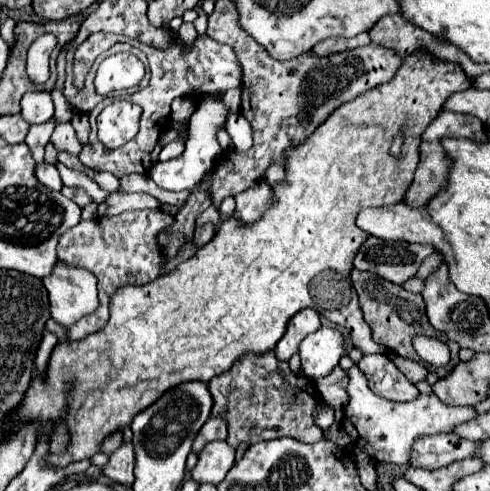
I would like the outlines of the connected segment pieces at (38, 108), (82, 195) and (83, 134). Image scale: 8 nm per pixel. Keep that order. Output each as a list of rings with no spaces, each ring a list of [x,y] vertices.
[[[34,91],[22,97],[22,117],[28,123],[46,123],[54,115],[54,103],[48,91]]]
[[[62,187],[62,193],[72,199],[78,207],[86,207],[92,203],[92,197],[82,187]]]
[[[76,111],[76,113],[74,113],[74,117],[72,117],[72,125],[74,125],[74,131],[76,131],[78,141],[84,145],[84,143],[88,141],[88,133],[90,133],[88,113],[80,113],[80,111]]]

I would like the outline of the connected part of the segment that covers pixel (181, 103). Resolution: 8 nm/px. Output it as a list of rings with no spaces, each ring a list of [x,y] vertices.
[[[180,97],[180,99],[176,99],[176,101],[172,103],[172,113],[170,113],[170,117],[179,123],[186,123],[190,120],[190,115],[194,113],[194,109],[196,109],[196,105],[194,105],[192,99]]]

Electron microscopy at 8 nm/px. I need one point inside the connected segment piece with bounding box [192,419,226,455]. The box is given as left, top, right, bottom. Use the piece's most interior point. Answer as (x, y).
(214, 430)

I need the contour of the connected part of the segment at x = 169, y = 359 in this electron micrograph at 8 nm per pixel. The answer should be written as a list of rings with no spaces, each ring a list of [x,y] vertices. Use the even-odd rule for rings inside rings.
[[[422,51],[408,55],[392,81],[344,103],[328,115],[328,119],[304,143],[286,151],[286,179],[270,185],[272,207],[266,209],[262,219],[244,225],[240,217],[230,215],[222,221],[214,239],[174,271],[140,287],[120,287],[110,305],[110,321],[104,329],[80,341],[58,343],[48,361],[46,379],[40,381],[34,377],[24,403],[16,411],[16,421],[20,423],[30,419],[44,423],[48,417],[54,421],[64,417],[68,421],[72,435],[70,449],[64,455],[50,455],[50,463],[66,467],[72,461],[90,459],[98,453],[102,437],[118,427],[130,425],[138,411],[152,405],[164,391],[172,389],[172,385],[194,379],[208,383],[214,375],[224,373],[240,355],[272,349],[282,339],[286,323],[306,307],[312,307],[332,323],[346,327],[354,339],[354,347],[364,355],[388,355],[390,351],[386,347],[374,343],[350,281],[356,251],[370,237],[356,225],[356,215],[366,207],[386,207],[404,201],[418,165],[422,133],[436,119],[444,101],[452,93],[464,89],[470,89],[470,79],[458,63],[434,61]],[[398,131],[404,131],[406,141],[402,157],[394,159],[388,149]],[[66,383],[74,383],[70,393],[66,393]]]

